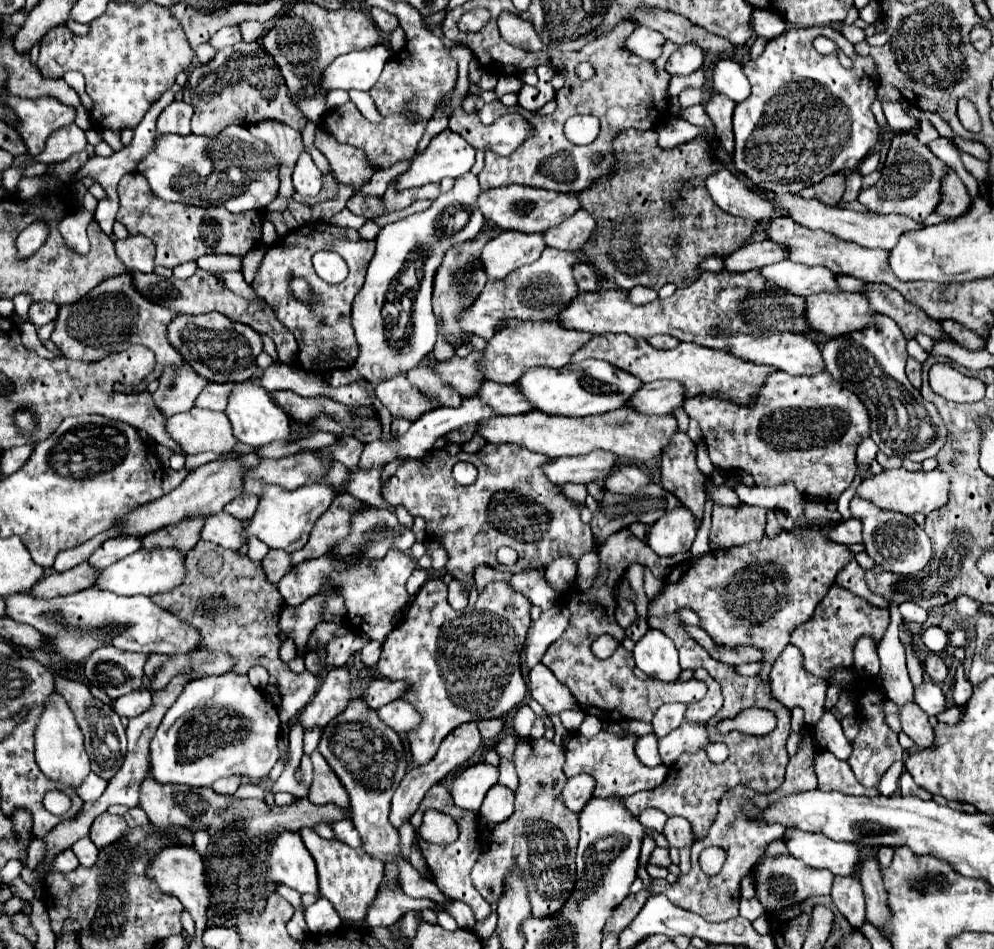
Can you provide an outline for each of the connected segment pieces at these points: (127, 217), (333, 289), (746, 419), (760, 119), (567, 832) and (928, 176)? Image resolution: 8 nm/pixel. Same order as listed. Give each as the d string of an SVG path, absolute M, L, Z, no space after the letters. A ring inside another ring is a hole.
M136 172L124 174L118 184L120 210L116 220L126 226L130 234L144 234L156 246L156 264L174 268L178 264L198 260L204 254L248 254L262 240L262 214L248 210L232 214L226 208L198 208L178 202L162 202L154 198L146 178Z
M312 222L308 226L304 224L298 230L288 232L284 238L280 238L272 246L272 250L264 256L262 264L258 266L252 288L256 290L256 294L260 298L264 298L270 304L276 318L284 326L288 326L288 330L294 334L294 338L300 346L298 360L304 366L304 370L328 372L328 370L334 370L334 368L330 368L334 364L346 364L346 360L348 360L348 366L350 366L350 362L354 358L358 358L358 344L356 344L354 328L352 328L352 302L364 284L366 268L368 268L372 256L374 256L374 242L364 242L362 238L358 238L356 230L338 228L338 226L316 226ZM318 250L334 250L344 258L344 262L350 268L350 274L344 282L332 286L316 276L310 258ZM294 278L304 278L308 282L308 286L312 290L314 306L292 298L290 282ZM332 358L342 358L342 360L326 362Z
M826 370L812 376L772 372L760 386L754 402L746 406L718 396L698 394L694 398L686 398L682 408L690 418L698 420L714 466L722 470L748 472L754 476L756 486L776 486L790 480L802 496L816 496L820 500L836 500L852 484L856 470L856 446L860 438L868 436L866 408L862 408L856 394L842 390Z
M830 26L790 28L790 30L782 32L778 38L770 40L770 42L766 44L764 52L762 52L756 60L746 62L746 66L744 66L744 74L746 74L746 78L748 78L750 84L752 84L752 94L750 94L744 102L736 104L736 110L734 110L734 136L736 136L734 164L736 164L736 168L738 168L740 172L744 172L744 174L746 174L746 176L748 176L758 188L762 188L762 190L770 190L770 192L776 192L776 194L804 190L804 188L808 188L808 186L818 184L822 178L826 178L826 176L830 176L830 174L852 172L852 170L856 170L856 166L858 166L858 164L860 164L860 162L872 152L872 148L878 144L878 138L880 138L880 136L878 136L878 134L880 134L880 126L878 126L878 122L876 122L876 118L874 118L874 114L872 114L872 110L870 110L870 108L872 108L872 102L876 100L876 88L878 88L878 84L880 84L878 64L876 64L874 58L870 58L870 56L866 56L866 58L858 56L858 54L854 52L854 46L852 46L848 40L844 40L842 34L840 34L838 30L834 30L834 28L830 28ZM816 36L826 36L826 38L830 38L830 40L834 40L834 42L838 44L838 48L844 50L846 56L850 56L850 58L854 60L854 66L852 66L850 70L846 70L846 68L840 66L840 62L838 62L838 58L836 58L834 54L832 54L832 56L820 56L820 54L814 50L814 46L812 46L812 42L814 42Z
M544 736L542 738L520 738L516 742L514 766L516 766L516 774L518 774L520 782L516 788L514 814L508 820L494 824L490 828L490 848L482 858L478 858L478 862L472 868L472 884L488 904L496 904L502 898L502 894L506 890L506 874L510 874L510 870L514 870L514 868L522 870L522 878L524 878L524 884L528 888L528 900L532 904L532 916L536 916L536 918L556 916L564 908L570 894L574 892L578 814L568 810L564 800L562 800L562 788L568 782L568 778L562 770L564 762L566 762L564 748L554 746L554 742L546 740Z
M912 132L896 134L882 168L882 178L874 186L862 188L858 202L876 214L904 214L922 222L938 204L938 178L942 178L942 166L944 164Z

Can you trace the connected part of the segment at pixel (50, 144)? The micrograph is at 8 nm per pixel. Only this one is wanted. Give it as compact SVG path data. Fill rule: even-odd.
M70 124L62 130L56 130L54 134L50 134L48 142L46 142L46 150L38 156L23 154L16 156L12 166L19 166L26 160L28 156L36 162L54 164L54 162L64 162L68 160L72 154L82 152L86 146L86 134L82 128L78 128L76 124Z

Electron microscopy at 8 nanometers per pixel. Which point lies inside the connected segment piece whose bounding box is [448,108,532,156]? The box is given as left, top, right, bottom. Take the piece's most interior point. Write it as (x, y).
(509, 131)

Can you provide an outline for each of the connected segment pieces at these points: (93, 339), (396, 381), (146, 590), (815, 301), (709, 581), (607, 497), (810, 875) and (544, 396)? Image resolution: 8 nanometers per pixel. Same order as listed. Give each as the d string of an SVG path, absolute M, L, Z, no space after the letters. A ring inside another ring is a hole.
M130 272L122 276L114 276L102 284L98 284L86 298L80 298L78 302L70 306L60 306L58 316L54 320L54 330L52 330L52 342L64 352L66 358L70 360L82 360L82 362L94 362L110 352L124 350L130 344L142 344L150 348L156 354L156 368L154 372L142 382L142 386L136 388L126 388L122 384L116 384L116 392L130 394L132 390L142 390L150 380L156 380L162 376L166 368L178 368L182 366L182 356L166 342L166 324L174 318L176 312L166 310L164 306L152 304L146 298L142 298L134 288L132 288L132 276Z
M396 374L376 386L378 400L388 408L392 416L404 416L408 420L416 420L426 410L430 410L430 402L422 398L422 394L410 386L404 374Z
M138 550L114 562L112 566L100 570L94 586L98 590L108 590L122 596L136 596L136 594L152 596L162 590L172 590L182 582L182 578L184 578L184 556L178 550Z
M822 292L806 298L804 318L806 324L828 338L842 336L866 326L872 310L862 294L852 292Z
M798 528L798 530L782 530L774 538L762 536L762 540L754 540L742 546L732 546L726 550L714 550L708 552L702 558L694 558L682 566L674 566L664 582L662 590L656 594L654 600L650 600L648 616L666 616L676 612L678 608L690 608L702 618L702 628L720 644L754 644L762 650L766 650L766 658L762 660L760 676L762 680L768 680L770 666L774 658L784 650L784 646L790 642L790 634L796 626L810 620L810 614L814 614L816 604L826 596L828 588L834 584L834 578L838 570L842 570L854 554L846 544L830 542L826 536L822 536L816 528Z
M648 484L642 486L634 496L622 496L622 494L612 494L610 490L602 488L602 500L598 500L598 508L592 514L590 526L594 530L596 542L604 542L610 534L614 534L616 530L628 528L632 522L642 522L642 524L654 524L664 510L672 510L674 506L678 506L680 502L666 490L662 490L660 484Z
M788 854L760 858L760 862L752 870L752 876L754 876L756 898L760 900L760 904L764 906L764 910L768 914L778 912L778 910L788 910L790 906L800 904L812 896L820 896L820 894L828 896L830 886L832 886L832 878L834 878L834 874L830 874L830 870L806 866L802 860L788 856Z
M584 360L578 364L568 364L564 368L536 366L524 370L524 374L514 382L516 390L528 400L534 410L550 416L590 416L604 414L606 410L624 408L630 394L642 386L638 378L610 366L604 360Z

